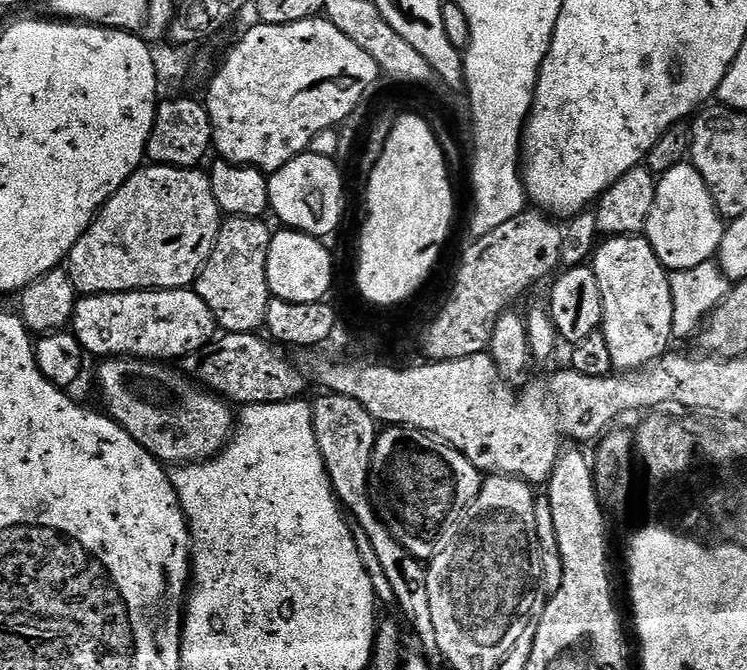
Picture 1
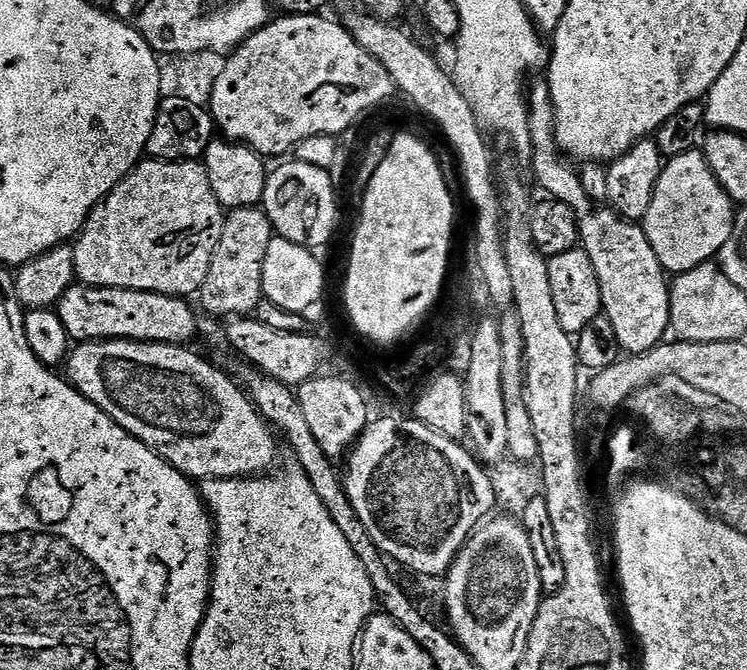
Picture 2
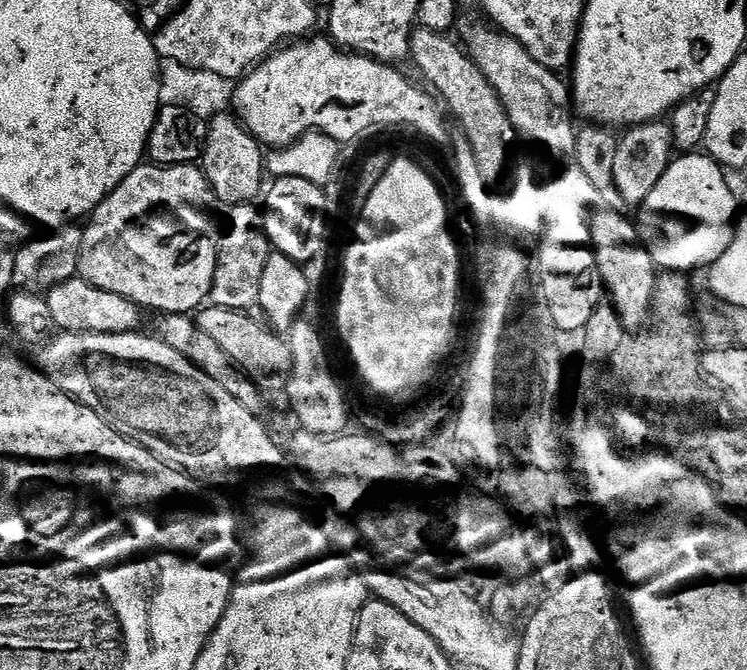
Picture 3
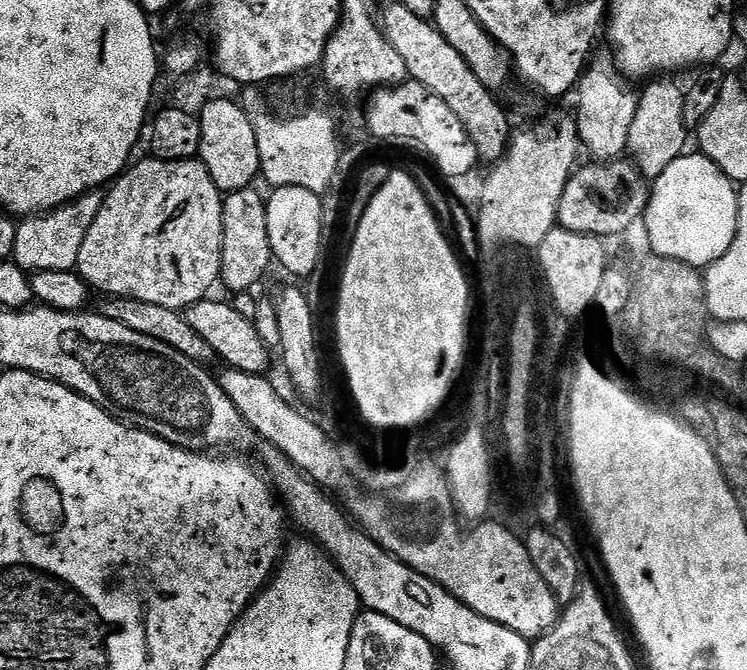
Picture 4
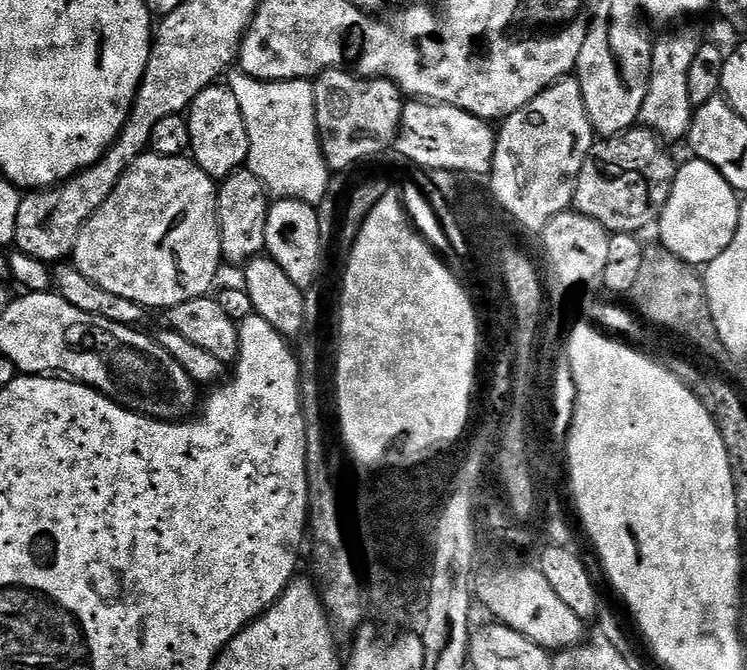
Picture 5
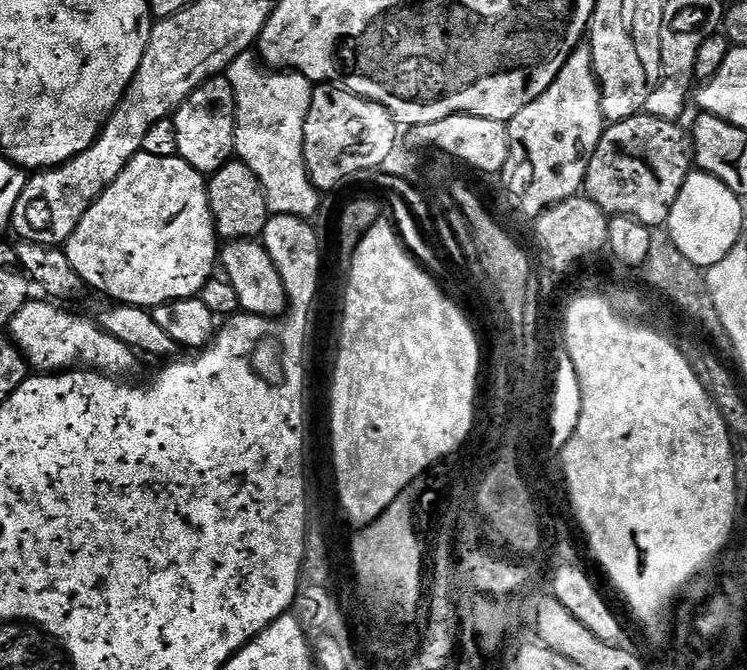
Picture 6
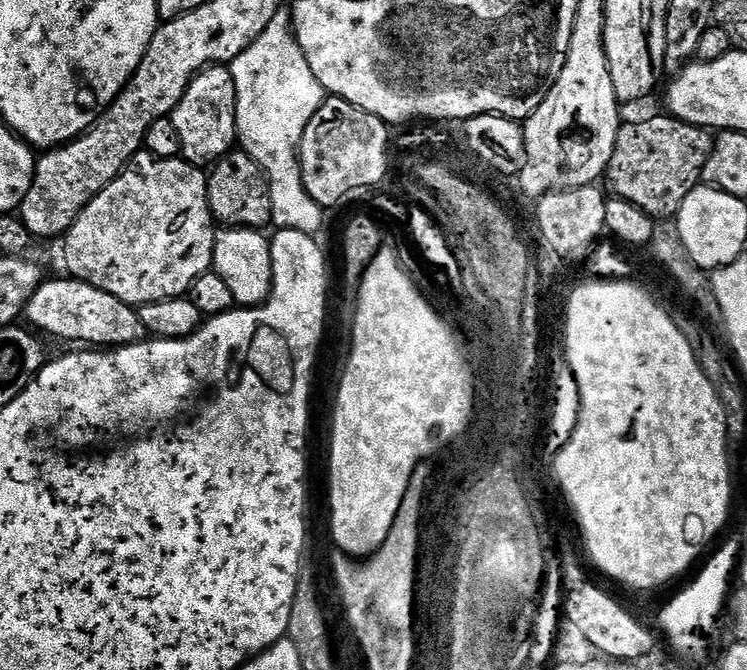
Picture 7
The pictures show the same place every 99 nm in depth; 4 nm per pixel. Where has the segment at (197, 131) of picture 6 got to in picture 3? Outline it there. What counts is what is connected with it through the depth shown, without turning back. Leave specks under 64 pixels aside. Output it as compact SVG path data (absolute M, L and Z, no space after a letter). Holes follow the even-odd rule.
M227 110L208 120L202 171L221 205L250 204L257 199L255 196L259 194L260 187L262 192L266 184L266 152L260 141L252 137L248 129Z

